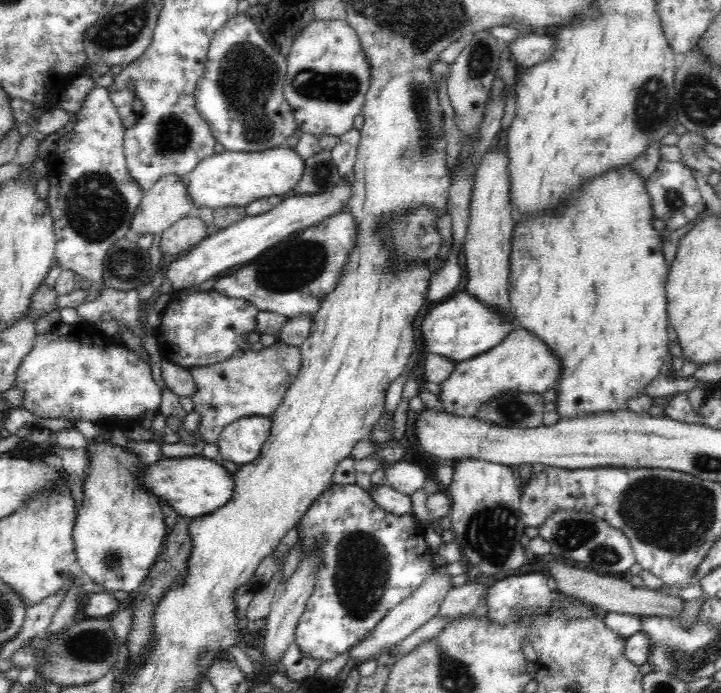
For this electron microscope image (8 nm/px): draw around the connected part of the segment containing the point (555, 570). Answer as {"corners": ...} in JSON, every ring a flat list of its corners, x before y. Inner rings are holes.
{"corners":[[544,558,545,568,548,569,546,576,554,578,560,594,575,597,580,601,588,602,594,607,604,609,607,612,620,614,632,614,638,616,667,616,679,618,684,610,684,602,678,594,666,594,663,590,651,590,648,587,633,586,630,581,616,579,615,577,600,576,597,572,578,567,568,566,564,562,556,561,556,558]]}

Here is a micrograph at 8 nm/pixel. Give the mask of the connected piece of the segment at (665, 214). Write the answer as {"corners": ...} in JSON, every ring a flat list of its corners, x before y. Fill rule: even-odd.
{"corners":[[661,158,656,170,645,180,645,188,650,196,650,207,654,218,665,222,665,232,683,228,705,209,699,188,690,167,682,161,672,162]]}

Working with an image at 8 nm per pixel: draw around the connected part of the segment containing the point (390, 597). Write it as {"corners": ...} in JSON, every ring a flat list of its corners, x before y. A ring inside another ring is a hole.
{"corners":[[332,484,326,488,310,504,296,528,303,541,302,556,310,549,322,547,322,564,318,566,318,578,299,618,294,640,302,655,322,659,322,662,348,653,354,644,362,642,385,614,408,598,436,568,434,552,425,542,424,524,416,520,412,513,396,516,386,512,376,504,368,491,357,484]]}

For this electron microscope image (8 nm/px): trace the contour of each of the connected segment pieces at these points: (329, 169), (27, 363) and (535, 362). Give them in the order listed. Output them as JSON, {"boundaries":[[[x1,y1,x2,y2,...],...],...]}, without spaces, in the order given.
{"boundaries":[[[329,149,304,160,304,174,292,192,304,195,318,195,326,192,341,180,337,166,331,159]],[[64,323,45,335,37,333,34,346,16,370,14,387,26,394,22,408,37,417,90,421,110,430,121,427,121,423,111,417,123,419,123,425,128,425,137,422,145,412,158,412,161,406,161,388,152,378,150,365,135,351,126,346,98,346,86,332,80,332,76,326,64,326]],[[517,327,488,352,456,363,450,376,440,384,442,393,438,399,442,401,448,415,474,418,482,404,502,396,502,393,544,393,554,389,560,370,562,363,546,345,546,341,538,339,538,336,524,328]]]}

